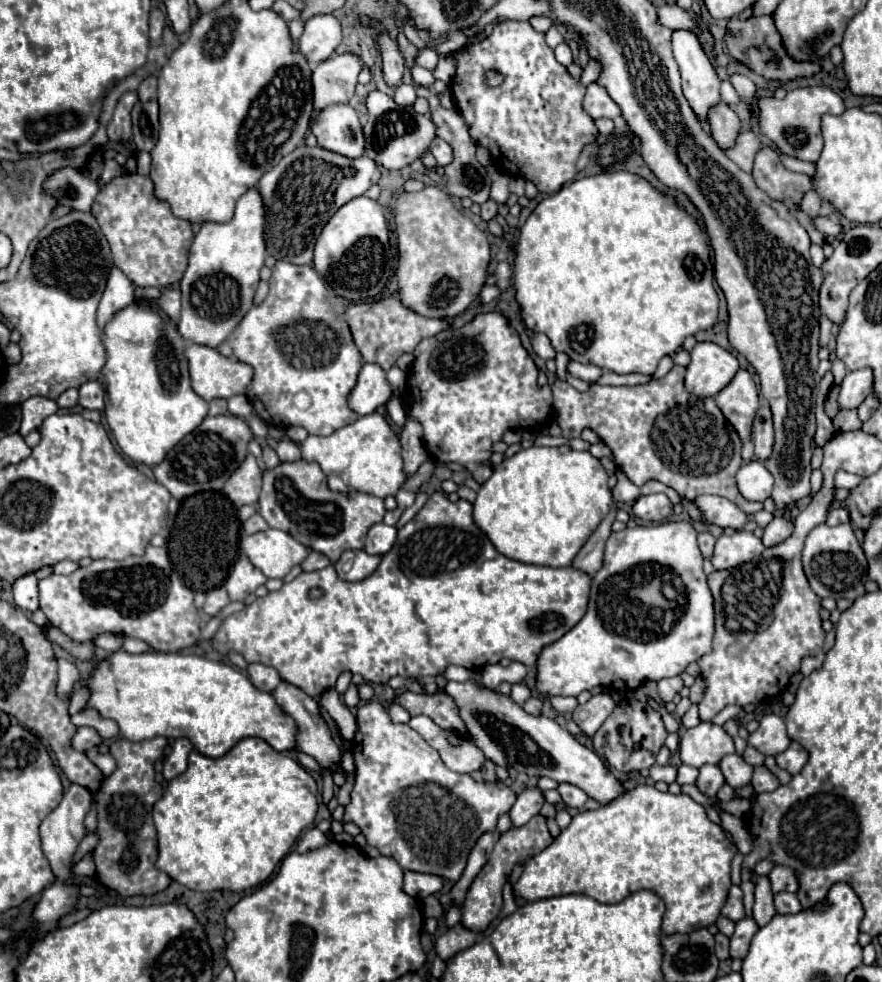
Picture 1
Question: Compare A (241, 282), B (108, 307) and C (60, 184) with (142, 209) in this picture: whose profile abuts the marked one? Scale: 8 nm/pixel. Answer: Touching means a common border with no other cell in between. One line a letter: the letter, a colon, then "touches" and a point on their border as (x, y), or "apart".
A: touches (187, 256)
B: touches (125, 274)
C: touches (95, 198)

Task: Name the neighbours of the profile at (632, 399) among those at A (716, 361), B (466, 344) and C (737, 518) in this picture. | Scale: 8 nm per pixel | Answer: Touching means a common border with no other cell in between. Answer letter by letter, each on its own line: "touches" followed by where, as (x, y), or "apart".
A: touches (689, 392)
B: touches (552, 402)
C: touches (725, 498)

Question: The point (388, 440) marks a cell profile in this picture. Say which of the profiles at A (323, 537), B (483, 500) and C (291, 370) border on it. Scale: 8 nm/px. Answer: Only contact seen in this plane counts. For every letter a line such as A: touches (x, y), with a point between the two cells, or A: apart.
A: touches (339, 490)
B: apart
C: touches (333, 430)

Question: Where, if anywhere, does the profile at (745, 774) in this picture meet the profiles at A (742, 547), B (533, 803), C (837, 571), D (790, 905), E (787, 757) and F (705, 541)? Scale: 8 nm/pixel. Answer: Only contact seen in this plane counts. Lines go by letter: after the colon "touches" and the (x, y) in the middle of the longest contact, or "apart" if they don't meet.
A: apart
B: apart
C: apart
D: apart
E: apart
F: apart

